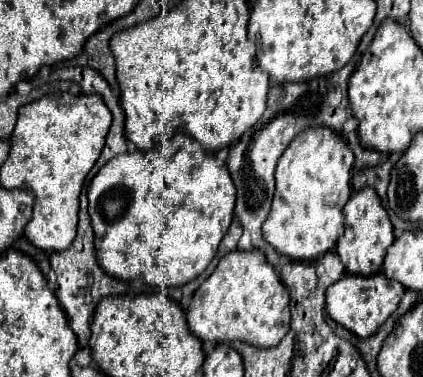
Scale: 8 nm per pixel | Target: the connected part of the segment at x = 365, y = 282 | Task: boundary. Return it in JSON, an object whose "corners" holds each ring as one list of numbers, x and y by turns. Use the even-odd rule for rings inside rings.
{"corners":[[344,274,338,282,334,282,326,290,326,312,334,322,354,332,356,336,370,338,398,308,402,294,404,294,404,286,400,286,400,282,396,280,384,278,384,274,374,274,374,276]]}

